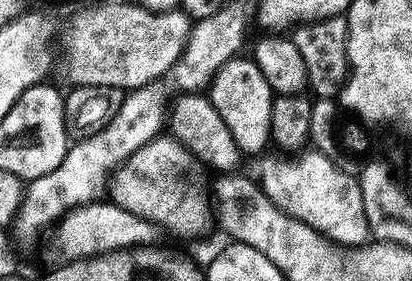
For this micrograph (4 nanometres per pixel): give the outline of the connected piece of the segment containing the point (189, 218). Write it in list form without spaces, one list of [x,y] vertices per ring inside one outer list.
[[[161,135],[156,140],[146,143],[138,151],[131,153],[123,165],[116,170],[110,181],[110,197],[115,204],[126,211],[138,215],[144,221],[151,221],[161,230],[169,229],[180,237],[200,237],[214,225],[213,194],[208,194],[208,181],[204,178],[205,166],[197,162],[189,149],[168,135]]]

